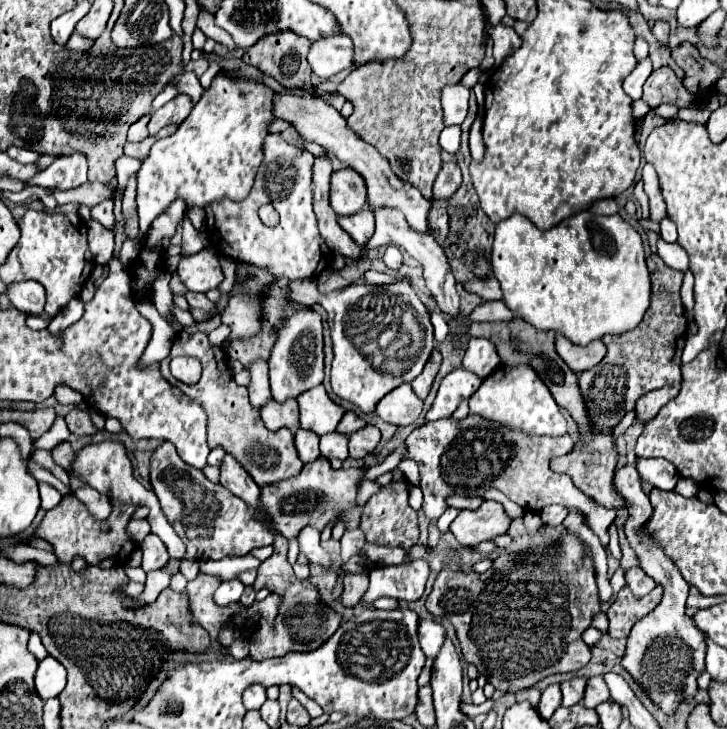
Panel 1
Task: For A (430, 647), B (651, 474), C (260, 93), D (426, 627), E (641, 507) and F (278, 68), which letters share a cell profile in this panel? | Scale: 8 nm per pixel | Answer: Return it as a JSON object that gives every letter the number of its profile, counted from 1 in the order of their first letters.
{"A":1,"B":2,"C":3,"D":1,"E":4,"F":5}

